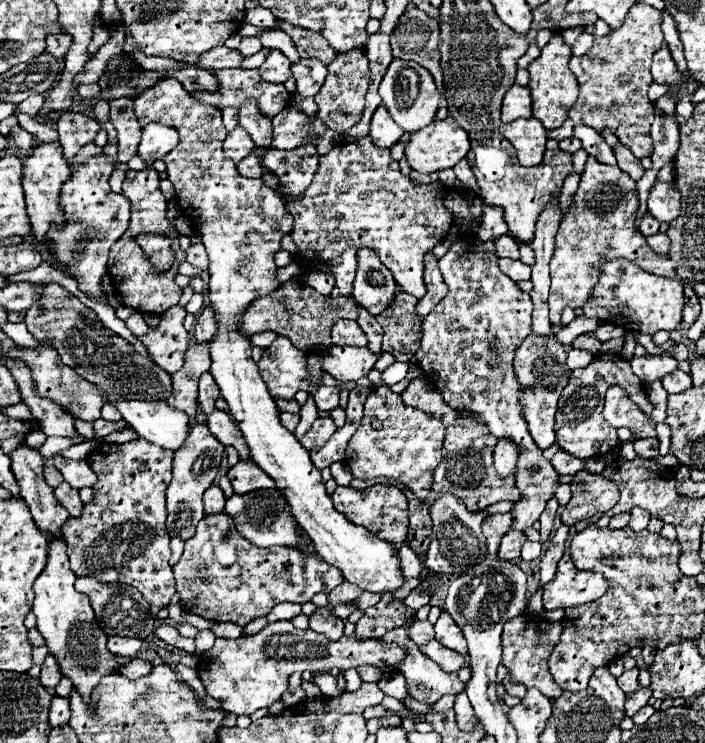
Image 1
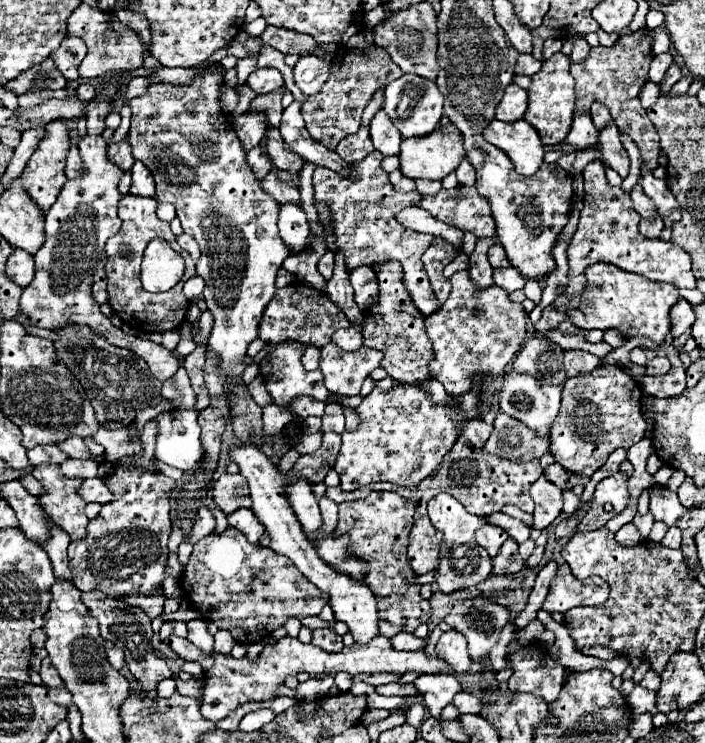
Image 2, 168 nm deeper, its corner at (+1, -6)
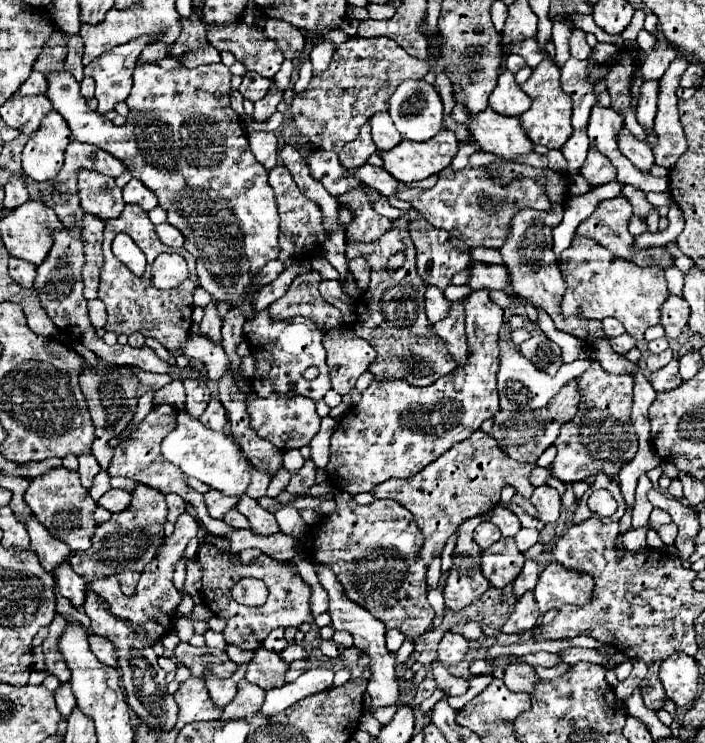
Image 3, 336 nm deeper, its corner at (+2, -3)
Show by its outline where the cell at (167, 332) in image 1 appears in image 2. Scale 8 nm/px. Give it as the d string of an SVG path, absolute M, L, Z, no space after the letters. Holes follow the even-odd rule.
M110 79L104 83L100 99L90 101L90 111L86 111L88 135L78 143L84 171L62 187L56 203L46 213L46 241L34 255L36 277L22 291L20 311L28 315L30 323L46 329L62 327L64 323L86 323L100 335L104 335L110 343L126 347L140 355L148 363L156 379L168 381L180 367L180 359L176 357L176 353L152 343L150 339L124 333L122 329L112 325L112 321L100 311L100 305L92 297L92 273L102 261L106 241L116 235L122 225L118 217L118 201L122 195L116 187L124 171L114 161L110 161L106 151L108 143L100 135L104 131L104 119L112 109L110 101L114 99L114 95L118 95L118 87L120 83L116 79Z

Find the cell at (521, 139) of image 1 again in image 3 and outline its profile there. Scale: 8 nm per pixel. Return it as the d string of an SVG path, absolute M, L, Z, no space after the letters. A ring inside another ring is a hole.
M491 106L475 114L475 118L467 122L467 128L471 132L473 142L483 152L491 152L503 158L515 158L515 156L529 154L533 148L531 140L525 138L521 120L515 116L509 118L497 114Z

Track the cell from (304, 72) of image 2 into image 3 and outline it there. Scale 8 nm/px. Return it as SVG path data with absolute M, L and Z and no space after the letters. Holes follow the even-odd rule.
M323 40L313 46L313 50L309 54L311 62L313 62L313 74L321 74L329 66L333 52L335 52L335 46L329 40Z

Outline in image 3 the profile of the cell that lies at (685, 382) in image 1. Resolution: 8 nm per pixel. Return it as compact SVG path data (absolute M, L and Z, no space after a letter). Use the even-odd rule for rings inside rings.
M671 360L665 368L657 370L657 372L651 372L649 374L649 382L653 384L653 388L657 392L663 392L663 390L673 390L677 388L683 380L679 376L679 362L677 360Z

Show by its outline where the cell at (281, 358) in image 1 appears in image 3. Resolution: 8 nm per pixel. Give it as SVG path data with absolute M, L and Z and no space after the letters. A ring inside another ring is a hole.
M267 309L257 312L252 320L251 331L247 338L251 343L251 356L255 358L255 374L251 376L251 388L259 396L269 396L273 392L283 392L291 396L307 396L311 400L321 400L325 392L331 388L329 368L325 364L325 348L323 348L323 332L308 318L297 316L291 320L273 320ZM309 366L319 368L319 376L315 380L305 380L301 372Z

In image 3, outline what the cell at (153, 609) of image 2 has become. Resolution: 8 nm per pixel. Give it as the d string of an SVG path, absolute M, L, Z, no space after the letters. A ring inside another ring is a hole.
M185 512L179 516L179 520L175 522L175 530L171 534L171 538L165 538L161 548L157 550L157 556L141 570L141 578L139 578L139 584L137 584L137 592L135 596L127 598L121 588L119 588L119 580L109 576L109 578L101 578L101 580L93 580L87 584L87 590L101 596L107 604L109 604L109 610L119 616L119 618L125 618L129 620L131 624L137 624L141 626L145 632L147 632L147 642L149 646L153 646L157 640L161 640L165 634L173 632L173 620L177 616L175 608L179 606L179 602L183 600L183 594L173 586L173 566L177 564L177 560L183 556L185 548L187 548L187 542L191 538L197 536L197 520Z

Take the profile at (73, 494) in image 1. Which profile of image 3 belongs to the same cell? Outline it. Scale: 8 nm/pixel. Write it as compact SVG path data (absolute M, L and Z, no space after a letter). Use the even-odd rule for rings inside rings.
M61 466L45 476L33 478L31 486L25 492L25 502L37 516L37 520L49 530L49 534L57 536L57 540L65 542L71 550L83 552L91 548L91 538L97 528L97 522L93 518L97 504L89 496L89 490L81 486L77 472L69 472L67 468Z

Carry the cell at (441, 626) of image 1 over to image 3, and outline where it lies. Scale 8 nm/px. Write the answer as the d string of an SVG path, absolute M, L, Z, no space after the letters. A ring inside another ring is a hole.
M447 632L439 642L439 662L443 666L455 666L465 658L467 650L467 640L461 634Z

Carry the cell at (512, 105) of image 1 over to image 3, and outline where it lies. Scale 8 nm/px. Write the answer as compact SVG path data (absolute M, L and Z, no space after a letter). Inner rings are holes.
M503 70L499 74L497 86L489 102L491 108L503 116L521 116L531 106L529 96L519 88L519 84L515 82L515 74L509 70Z

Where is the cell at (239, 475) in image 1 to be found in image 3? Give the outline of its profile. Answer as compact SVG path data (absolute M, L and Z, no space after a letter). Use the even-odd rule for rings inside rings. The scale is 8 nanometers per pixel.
M209 490L205 494L205 506L207 506L207 512L211 518L217 518L221 520L225 516L225 512L229 512L229 508L235 508L239 500L233 500L233 496L221 496L219 492L213 492Z

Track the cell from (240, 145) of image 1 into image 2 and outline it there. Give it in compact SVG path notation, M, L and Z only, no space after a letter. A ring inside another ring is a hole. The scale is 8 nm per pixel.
M244 113L234 117L234 131L244 147L244 151L254 149L264 139L264 115L262 113Z

